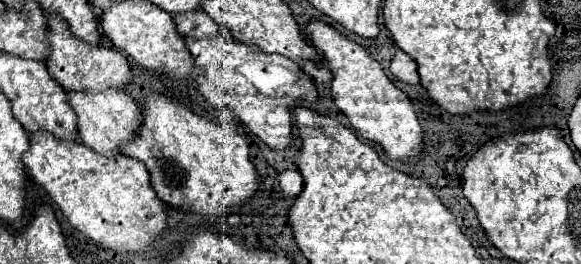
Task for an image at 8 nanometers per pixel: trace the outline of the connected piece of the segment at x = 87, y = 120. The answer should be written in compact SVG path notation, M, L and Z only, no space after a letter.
M110 88L106 92L66 92L70 106L78 114L78 130L82 142L96 150L102 156L116 156L120 154L120 146L134 140L140 128L140 108L136 106L134 98L126 92L120 92L116 88Z

